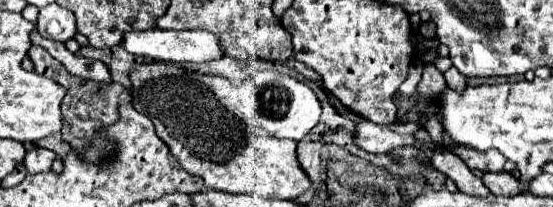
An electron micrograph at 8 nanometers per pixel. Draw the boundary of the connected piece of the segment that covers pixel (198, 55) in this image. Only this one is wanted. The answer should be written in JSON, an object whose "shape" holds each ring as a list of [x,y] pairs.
{"shape":[[[161,29],[129,31],[129,33],[123,33],[121,47],[133,55],[149,57],[155,61],[171,61],[171,63],[181,63],[181,61],[203,63],[203,61],[223,57],[223,51],[219,47],[219,39],[213,33],[207,33],[203,29],[193,29],[193,31],[161,31]]]}

